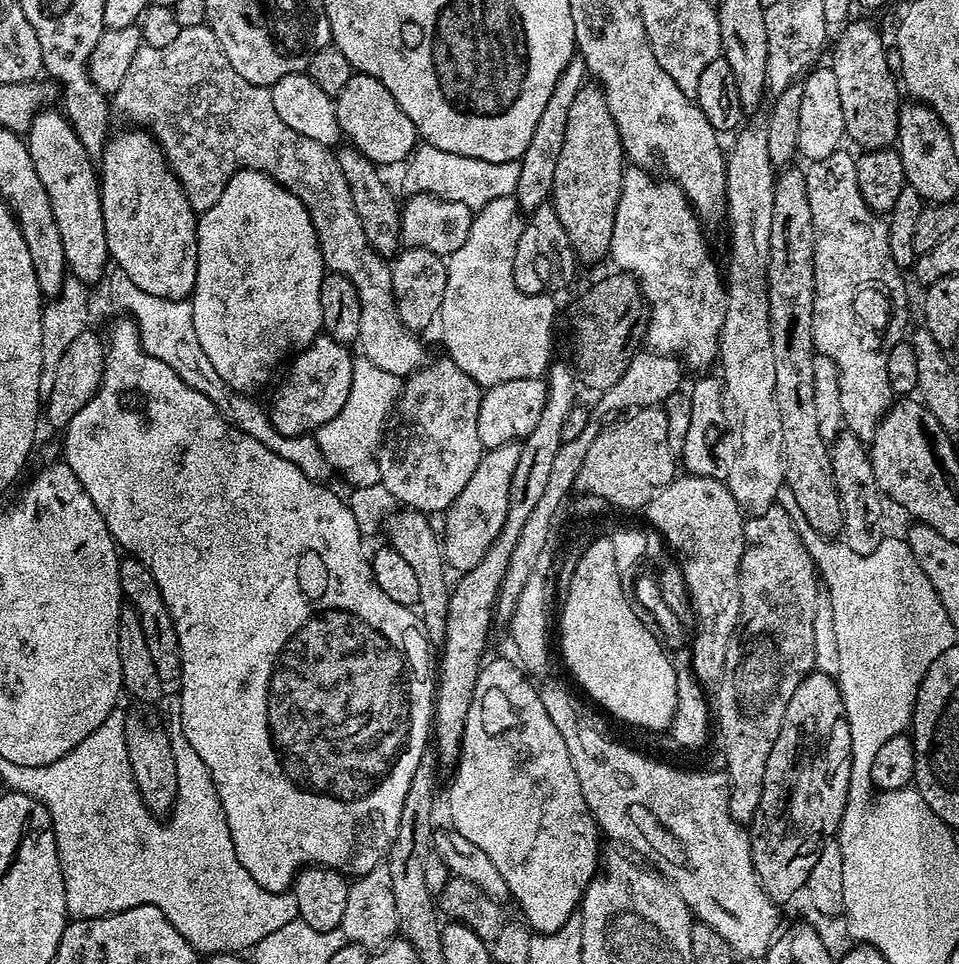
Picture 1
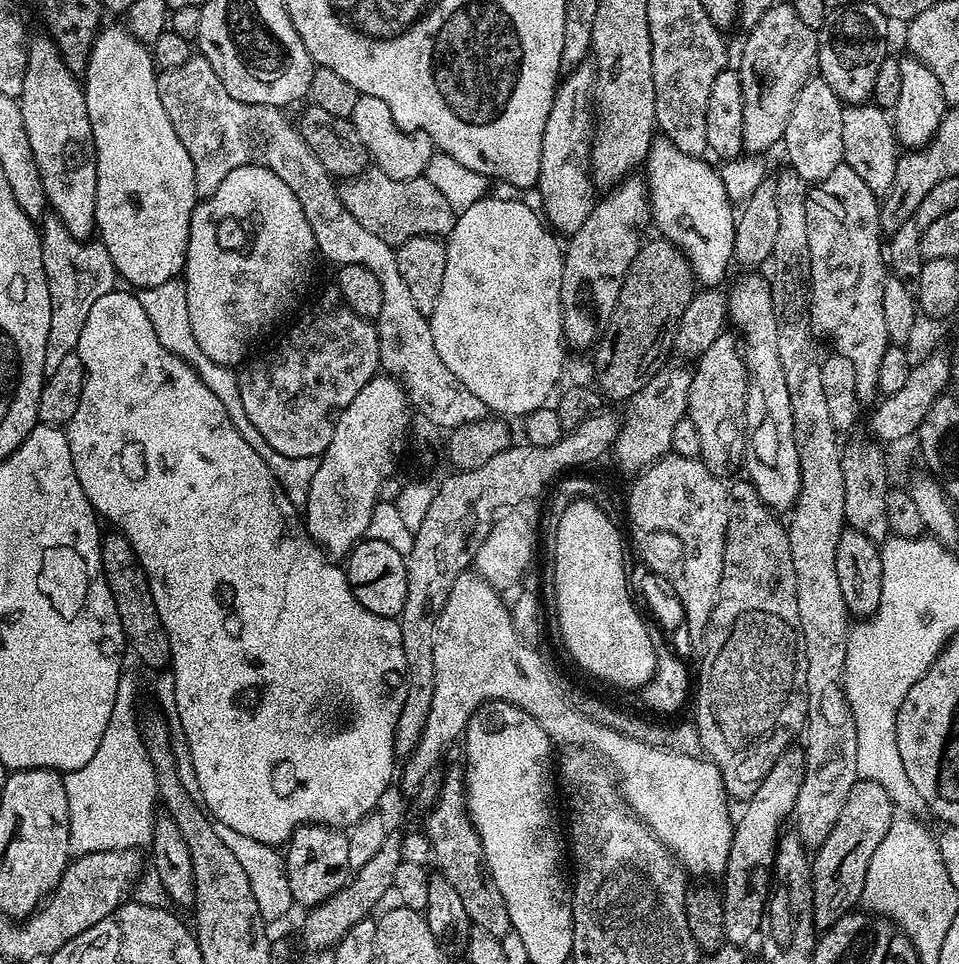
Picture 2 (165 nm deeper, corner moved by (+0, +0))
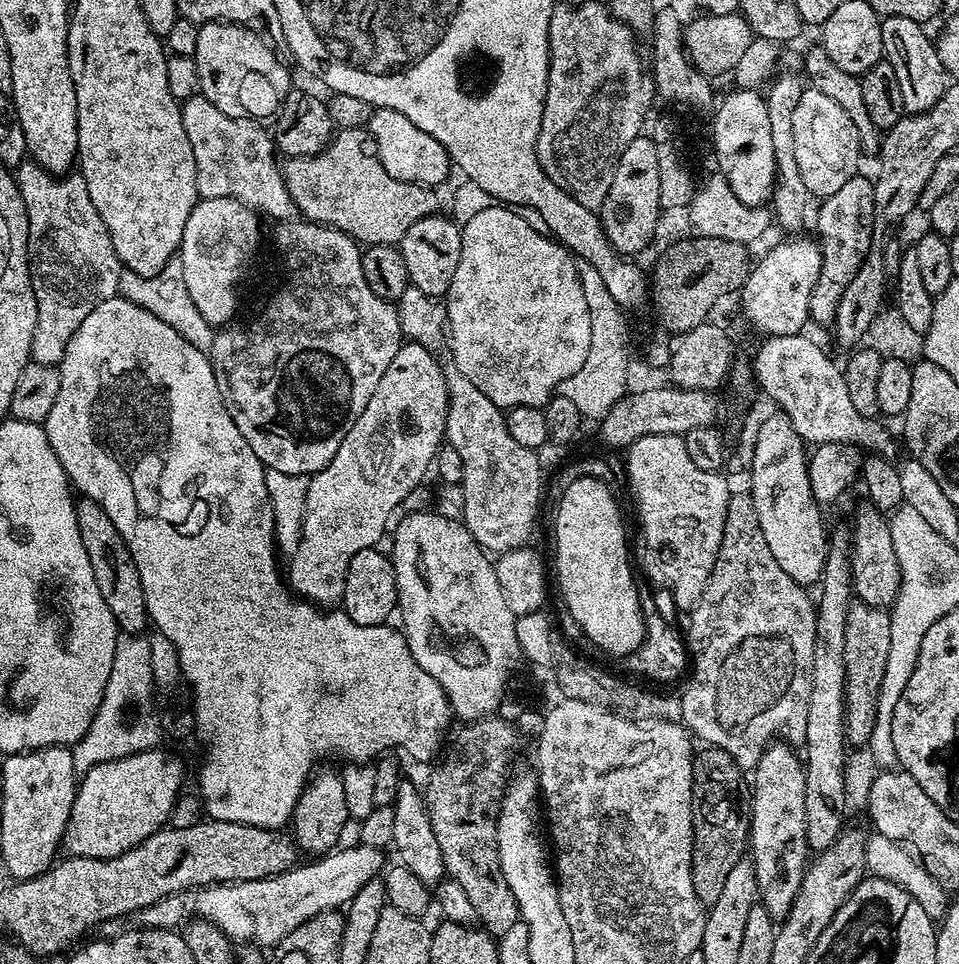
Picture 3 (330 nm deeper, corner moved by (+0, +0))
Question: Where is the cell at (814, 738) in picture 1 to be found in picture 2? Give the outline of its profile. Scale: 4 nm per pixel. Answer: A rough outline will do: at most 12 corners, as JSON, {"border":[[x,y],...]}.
{"border":[[781,758],[735,821],[722,873],[724,939],[757,939],[776,827],[804,768]]}

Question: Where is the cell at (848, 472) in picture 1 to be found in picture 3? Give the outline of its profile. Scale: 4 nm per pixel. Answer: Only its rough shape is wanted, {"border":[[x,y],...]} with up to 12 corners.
{"border":[[846,614],[844,735],[867,745],[890,658],[892,617]]}

